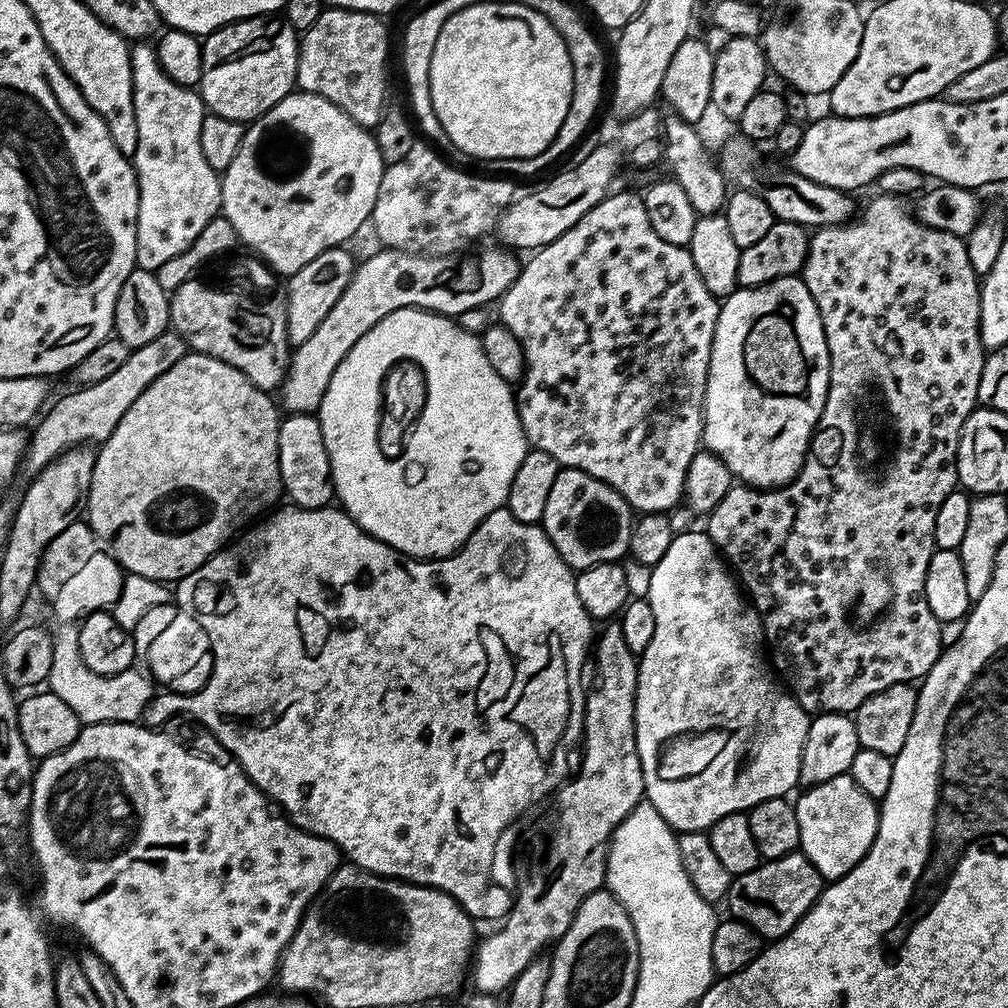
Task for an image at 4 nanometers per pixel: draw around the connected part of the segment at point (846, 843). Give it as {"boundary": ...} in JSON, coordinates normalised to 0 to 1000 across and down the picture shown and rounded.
{"boundary":[[[842,767],[820,773],[817,777],[805,779],[793,793],[789,793],[789,808],[792,810],[793,842],[801,853],[808,858],[818,874],[824,875],[837,870],[855,853],[863,843],[869,830],[873,804],[870,795],[863,793],[854,781],[847,776]]]}

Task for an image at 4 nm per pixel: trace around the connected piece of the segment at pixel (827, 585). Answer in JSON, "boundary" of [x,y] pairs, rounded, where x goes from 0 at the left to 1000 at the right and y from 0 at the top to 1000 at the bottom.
{"boundary":[[[869,192],[869,195],[858,206],[857,204],[854,205],[851,213],[840,221],[819,223],[817,226],[811,226],[805,231],[802,239],[802,255],[796,267],[796,276],[800,280],[800,288],[804,288],[804,296],[808,296],[808,300],[812,304],[812,312],[815,315],[815,323],[819,331],[819,343],[823,351],[823,379],[821,380],[821,390],[819,391],[819,403],[815,407],[813,417],[810,420],[810,430],[806,432],[806,440],[802,444],[798,461],[796,461],[793,470],[788,476],[782,480],[777,480],[775,484],[743,484],[740,480],[733,478],[727,479],[726,484],[720,490],[720,494],[716,494],[716,498],[712,498],[712,502],[708,502],[708,506],[701,509],[700,512],[700,516],[702,516],[700,527],[703,534],[710,539],[710,547],[724,561],[725,566],[732,572],[741,594],[754,611],[754,616],[758,622],[760,643],[764,648],[764,658],[767,664],[772,668],[773,674],[777,676],[782,686],[789,690],[790,695],[803,708],[813,708],[814,706],[848,707],[849,703],[855,700],[855,696],[859,696],[859,692],[863,692],[867,688],[879,685],[879,681],[909,677],[920,671],[921,666],[925,664],[927,657],[932,653],[935,646],[935,638],[933,639],[935,616],[927,613],[927,609],[919,597],[919,562],[923,562],[925,549],[930,545],[929,539],[927,538],[927,514],[931,514],[931,502],[935,502],[935,498],[938,498],[940,491],[943,488],[949,487],[950,484],[948,451],[950,450],[950,442],[952,441],[954,423],[958,419],[961,411],[970,403],[970,379],[974,375],[974,363],[978,356],[978,346],[972,337],[973,279],[969,275],[966,264],[962,264],[962,252],[960,251],[959,241],[953,235],[942,232],[938,228],[927,228],[923,224],[916,222],[914,218],[909,217],[908,213],[906,213],[906,203],[901,201],[902,199],[896,194]]]}

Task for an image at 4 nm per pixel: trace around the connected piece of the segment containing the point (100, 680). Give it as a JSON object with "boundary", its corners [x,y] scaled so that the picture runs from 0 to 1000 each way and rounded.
{"boundary":[[[57,618],[54,623],[53,660],[46,676],[47,682],[83,718],[110,718],[112,716],[135,716],[142,711],[143,701],[153,689],[152,676],[142,666],[128,665],[116,671],[97,670],[83,659],[76,637],[76,620],[74,618]]]}

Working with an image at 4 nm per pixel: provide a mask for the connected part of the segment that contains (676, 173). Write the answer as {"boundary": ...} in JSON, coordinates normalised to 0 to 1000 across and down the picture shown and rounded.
{"boundary":[[[663,113],[659,119],[659,145],[658,162],[663,163],[666,178],[681,188],[681,196],[685,196],[685,204],[688,204],[691,215],[708,214],[717,207],[723,193],[724,187],[715,171],[713,162],[704,152],[698,148],[698,139],[690,132],[688,124],[680,121],[677,116],[670,113]]]}

